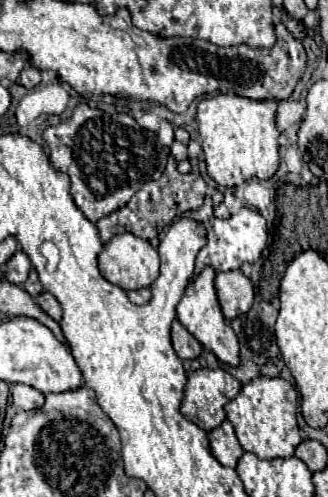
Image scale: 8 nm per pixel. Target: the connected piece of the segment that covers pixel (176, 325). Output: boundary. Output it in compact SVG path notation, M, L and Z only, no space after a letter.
M172 322L172 346L180 358L198 358L202 346L200 342L178 322Z

